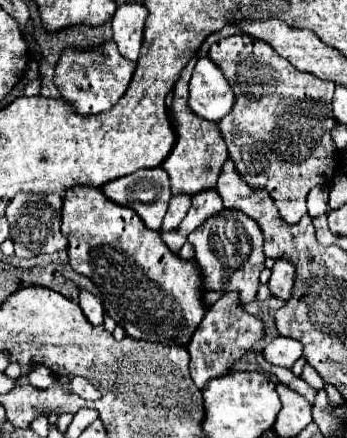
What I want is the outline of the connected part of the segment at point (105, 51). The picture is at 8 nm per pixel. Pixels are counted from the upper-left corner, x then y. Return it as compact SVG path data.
M108 41L94 51L80 53L74 49L66 49L66 53L58 61L54 81L56 81L56 87L60 89L62 97L68 103L72 103L74 109L80 111L80 115L92 115L92 113L104 113L118 103L118 99L128 89L134 69L136 69L136 63L120 57L116 43Z

